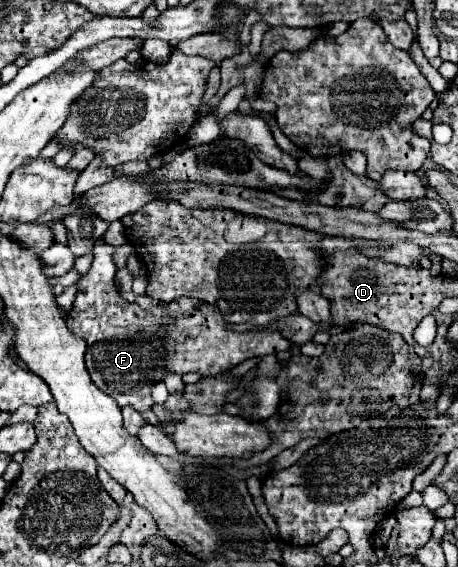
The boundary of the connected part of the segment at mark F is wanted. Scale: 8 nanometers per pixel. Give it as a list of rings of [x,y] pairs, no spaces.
[[[103,236],[95,242],[95,254],[93,254],[93,266],[91,270],[81,276],[79,280],[79,294],[75,298],[73,310],[69,314],[67,326],[75,336],[85,340],[87,352],[85,352],[85,366],[87,372],[97,388],[101,388],[107,396],[111,396],[117,404],[131,404],[135,410],[141,412],[145,422],[157,426],[159,420],[151,412],[151,386],[157,380],[163,380],[163,372],[197,372],[199,376],[217,376],[223,370],[231,370],[233,366],[241,364],[247,358],[257,358],[281,350],[289,350],[289,340],[277,336],[273,330],[267,330],[263,334],[239,334],[225,328],[223,316],[213,306],[205,306],[203,302],[195,298],[181,298],[171,304],[153,300],[149,296],[139,296],[135,304],[129,304],[117,290],[115,284],[115,272],[117,266],[113,262],[113,246],[107,246],[103,242]]]

